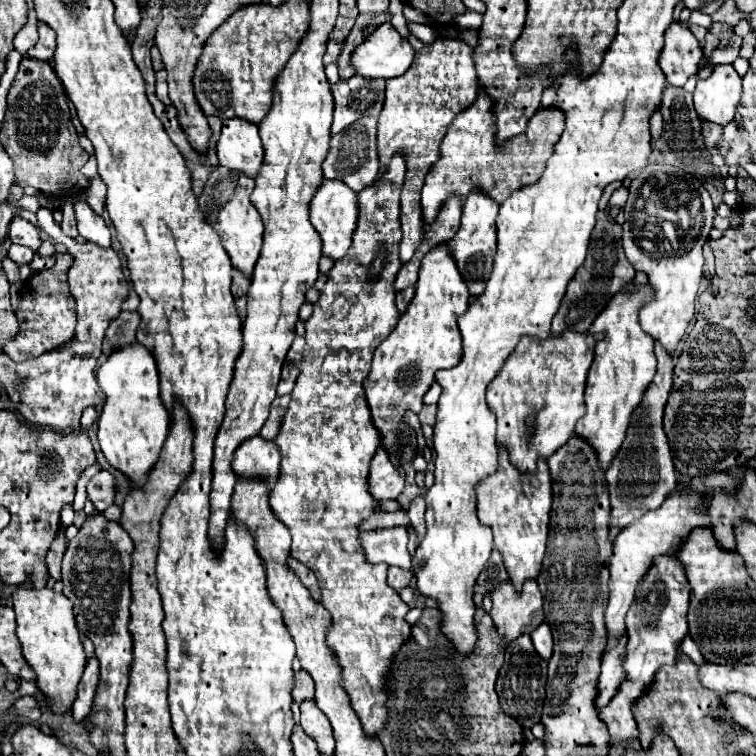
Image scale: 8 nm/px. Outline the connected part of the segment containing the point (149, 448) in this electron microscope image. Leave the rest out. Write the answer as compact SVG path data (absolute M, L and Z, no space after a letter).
M142 344L124 346L108 356L96 376L106 394L98 420L100 450L114 470L120 470L130 480L130 488L142 488L146 474L158 462L158 454L168 436L168 412L160 400L158 370L154 356Z

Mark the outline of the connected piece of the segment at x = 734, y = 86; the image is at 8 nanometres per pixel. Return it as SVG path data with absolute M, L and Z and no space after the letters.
M718 64L706 80L698 80L694 108L700 120L726 126L736 112L742 94L742 78L732 64Z

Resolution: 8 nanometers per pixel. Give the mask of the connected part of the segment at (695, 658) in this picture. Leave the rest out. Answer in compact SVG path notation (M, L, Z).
M690 636L684 638L684 642L682 642L682 652L684 652L694 664L698 664L698 666L704 664L704 658L702 658L702 654L698 652L698 646L694 644L694 640L692 640Z

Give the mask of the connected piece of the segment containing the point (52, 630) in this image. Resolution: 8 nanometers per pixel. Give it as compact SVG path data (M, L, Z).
M18 588L12 602L16 612L16 636L22 644L26 662L36 672L36 686L46 696L50 710L54 714L64 714L74 704L76 688L86 664L84 646L72 614L72 602L50 588Z

